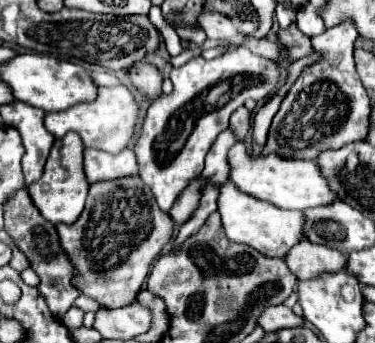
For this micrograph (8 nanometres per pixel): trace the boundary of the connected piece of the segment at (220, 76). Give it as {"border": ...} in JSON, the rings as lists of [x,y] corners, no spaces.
{"border":[[[247,48],[231,54],[203,60],[193,58],[171,70],[173,92],[161,94],[147,110],[133,152],[139,164],[141,180],[153,190],[161,210],[169,210],[179,192],[203,172],[203,160],[217,134],[229,126],[229,116],[243,106],[247,98],[267,100],[279,80],[279,66]]]}

